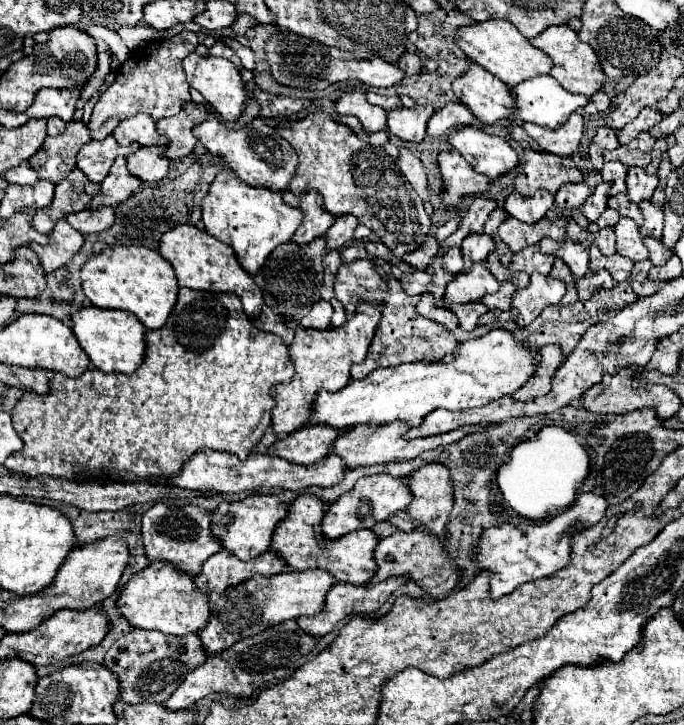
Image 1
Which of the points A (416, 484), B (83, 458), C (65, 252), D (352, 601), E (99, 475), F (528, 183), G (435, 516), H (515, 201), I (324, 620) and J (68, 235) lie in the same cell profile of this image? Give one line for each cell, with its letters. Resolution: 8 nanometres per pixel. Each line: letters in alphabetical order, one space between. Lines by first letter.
A G
B E
C J
D I
F
H

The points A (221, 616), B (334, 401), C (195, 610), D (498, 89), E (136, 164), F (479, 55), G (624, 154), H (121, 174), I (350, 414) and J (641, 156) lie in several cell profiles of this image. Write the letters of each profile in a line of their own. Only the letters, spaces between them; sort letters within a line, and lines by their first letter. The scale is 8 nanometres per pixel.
A
B I
C
D
E
F
G J
H

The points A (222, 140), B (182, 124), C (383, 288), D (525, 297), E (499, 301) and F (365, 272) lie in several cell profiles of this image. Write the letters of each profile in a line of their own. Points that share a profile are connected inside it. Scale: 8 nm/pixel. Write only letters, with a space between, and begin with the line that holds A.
A
B
C F
D
E

